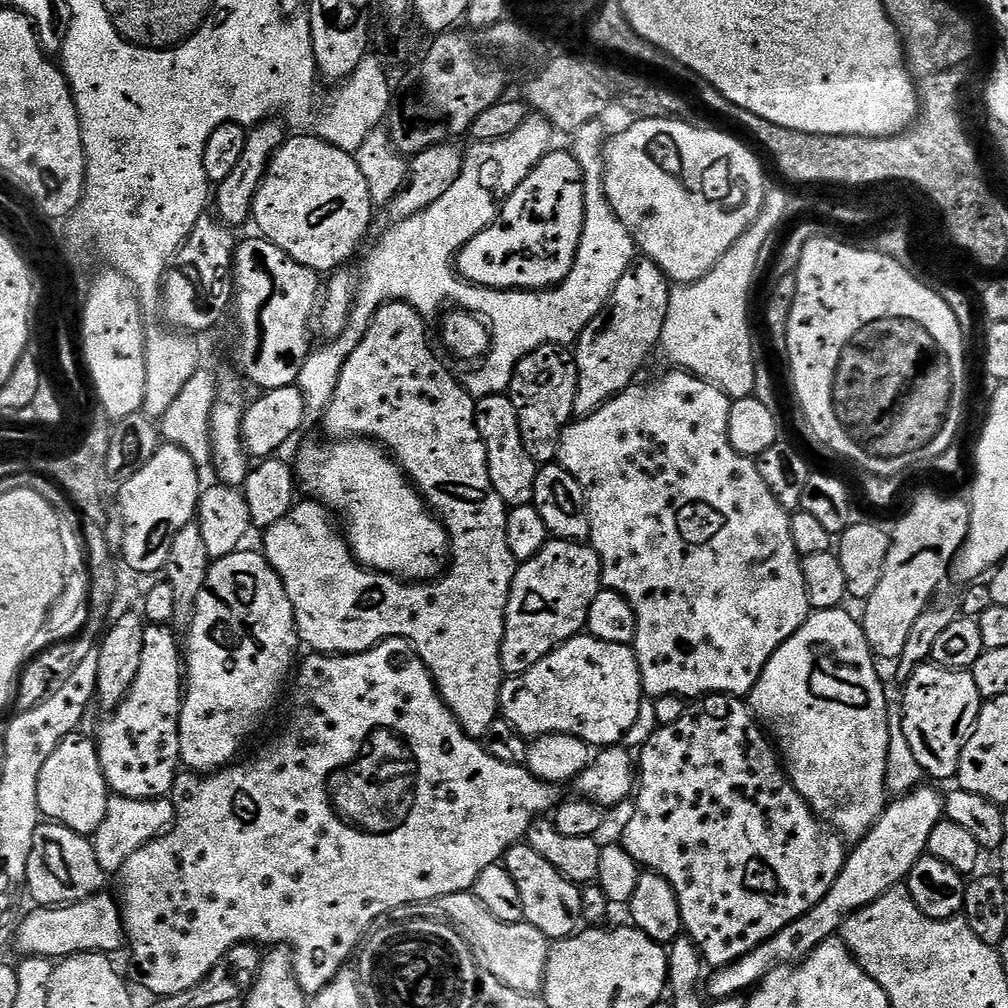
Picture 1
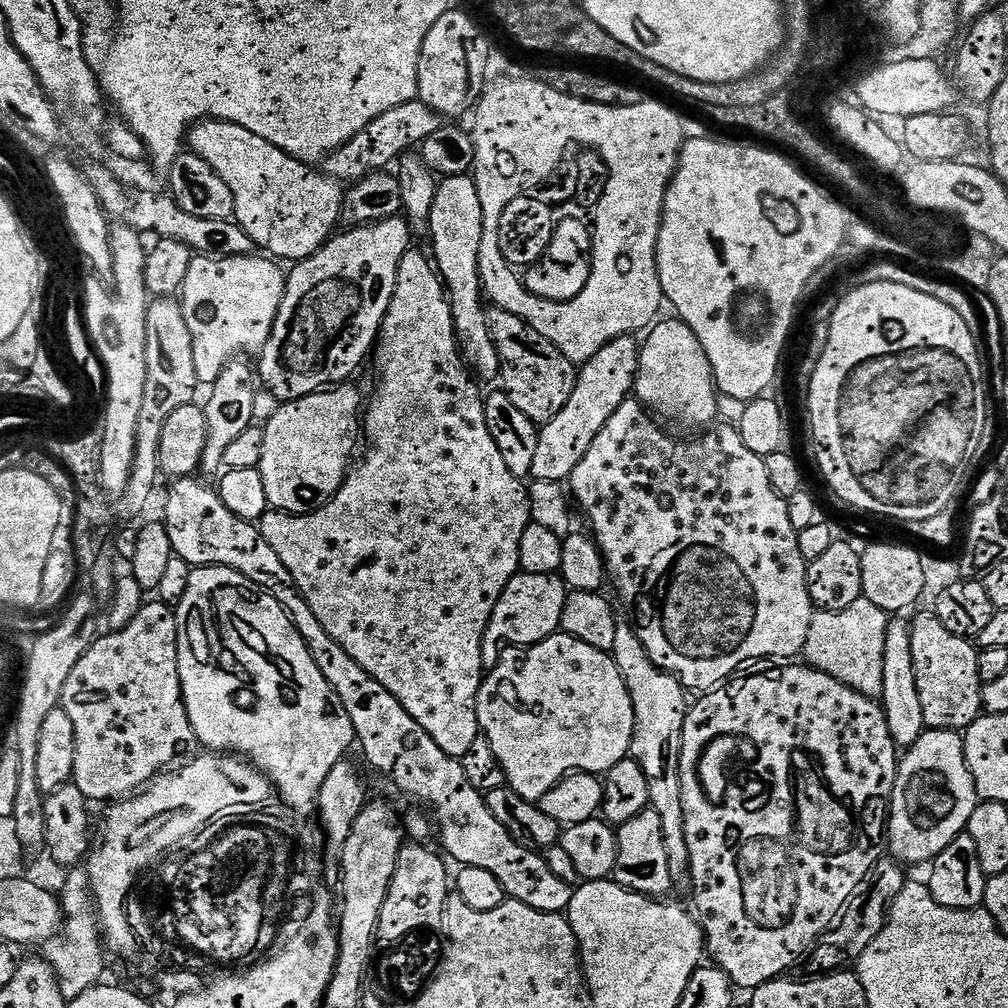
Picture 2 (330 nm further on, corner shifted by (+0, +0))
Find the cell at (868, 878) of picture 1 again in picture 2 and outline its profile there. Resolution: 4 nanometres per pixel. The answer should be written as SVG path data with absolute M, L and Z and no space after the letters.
M925 731L918 742L914 742L914 746L903 753L896 769L892 811L888 814L886 833L886 848L891 859L904 866L927 865L935 860L942 850L946 850L946 846L950 846L950 842L954 842L954 838L965 835L970 814L974 814L977 803L976 783L964 757L963 735L959 732Z

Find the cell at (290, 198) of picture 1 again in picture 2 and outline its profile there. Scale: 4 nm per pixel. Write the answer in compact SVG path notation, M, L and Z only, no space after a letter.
M225 120L193 124L186 144L202 162L210 162L214 174L230 186L230 194L234 194L234 219L250 234L261 253L280 262L299 262L315 254L337 231L341 185L323 171L315 172L311 163L296 160L266 142L266 138L258 138L258 134L250 134L250 130Z

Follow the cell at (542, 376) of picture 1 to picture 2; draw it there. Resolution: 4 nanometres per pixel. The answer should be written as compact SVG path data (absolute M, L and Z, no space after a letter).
M495 306L485 311L484 317L496 353L500 356L498 380L499 383L504 383L501 384L502 391L510 398L510 402L514 402L514 406L518 406L518 410L522 410L522 414L526 414L526 418L530 418L537 426L549 424L564 409L566 402L570 402L570 394L574 394L577 365L572 364L570 358L566 358L566 354L562 354L562 350L554 346L554 342L546 342L546 338L542 338L542 334L538 334L538 330L534 330L522 318Z

